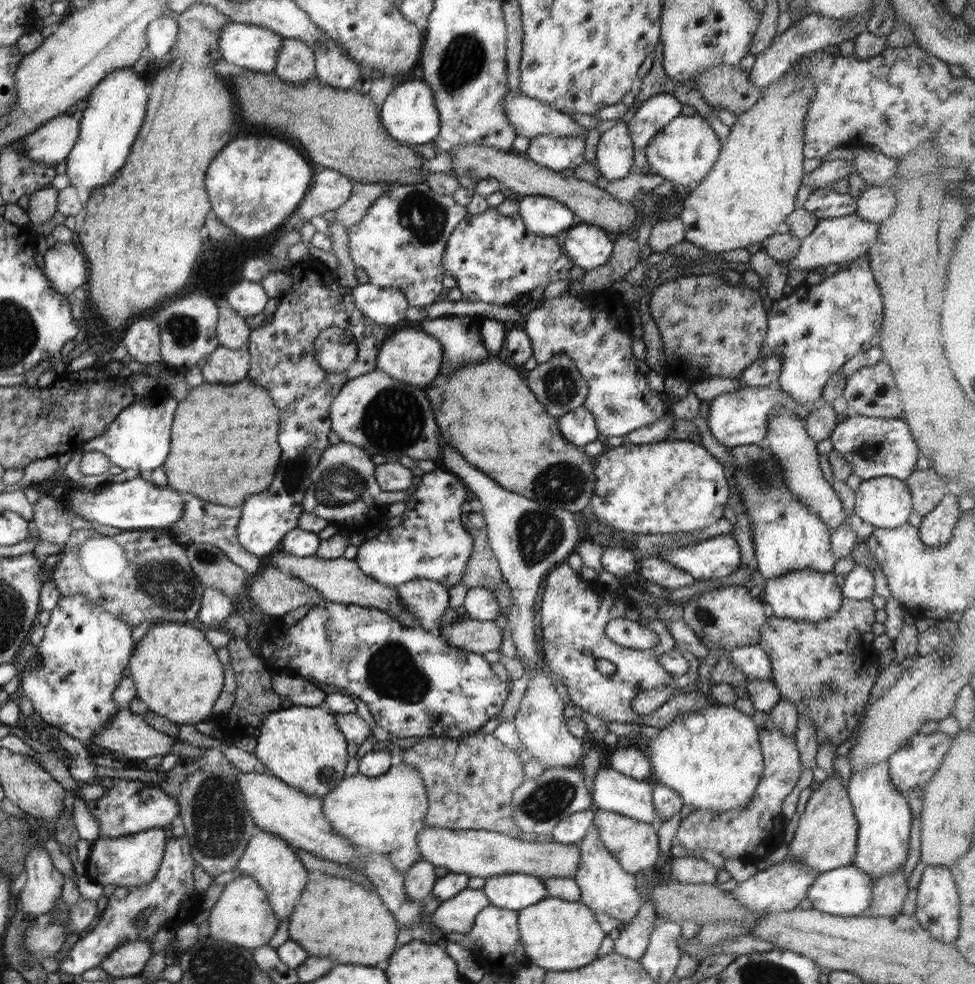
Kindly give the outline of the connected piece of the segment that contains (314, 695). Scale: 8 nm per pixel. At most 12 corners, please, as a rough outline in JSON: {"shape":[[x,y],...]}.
{"shape":[[273,671],[276,694],[294,705],[323,706],[328,689]]}

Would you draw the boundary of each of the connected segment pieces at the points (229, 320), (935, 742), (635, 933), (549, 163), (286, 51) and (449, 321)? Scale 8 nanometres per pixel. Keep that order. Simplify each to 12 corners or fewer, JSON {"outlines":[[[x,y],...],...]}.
{"outlines":[[[228,307],[219,308],[219,345],[248,346],[251,328]],[[915,734],[887,760],[906,796],[943,764],[953,737]],[[653,904],[613,935],[613,953],[640,962],[656,925]],[[542,134],[524,155],[561,173],[584,162],[585,138]],[[285,38],[273,73],[293,85],[316,78],[314,49]],[[425,317],[420,328],[442,347],[450,375],[490,354],[484,317]]]}

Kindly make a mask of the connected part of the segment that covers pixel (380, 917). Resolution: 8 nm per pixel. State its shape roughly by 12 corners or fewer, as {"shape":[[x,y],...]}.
{"shape":[[309,880],[289,936],[310,956],[376,967],[399,924],[373,890]]}

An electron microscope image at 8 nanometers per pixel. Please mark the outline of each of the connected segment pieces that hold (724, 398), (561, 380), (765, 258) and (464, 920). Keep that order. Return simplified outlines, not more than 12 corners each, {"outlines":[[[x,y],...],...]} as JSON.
{"outlines":[[[777,380],[741,387],[710,401],[707,423],[728,448],[766,436],[774,407],[806,420]],[[567,354],[528,371],[526,382],[556,419],[583,406],[587,380]],[[764,243],[748,262],[772,301],[784,297],[789,276]],[[464,889],[431,917],[444,932],[468,934],[490,901],[482,889]]]}

